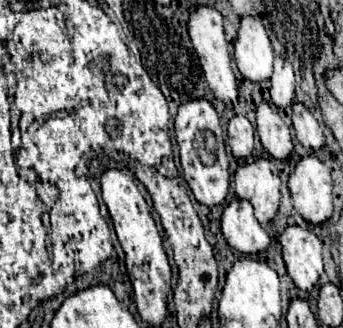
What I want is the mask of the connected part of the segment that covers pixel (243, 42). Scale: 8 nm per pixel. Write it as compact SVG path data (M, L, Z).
M244 16L238 38L234 42L234 58L244 78L252 82L266 82L272 76L274 50L260 20Z

